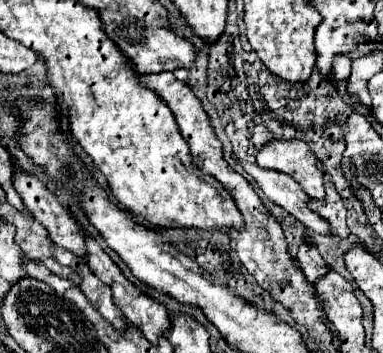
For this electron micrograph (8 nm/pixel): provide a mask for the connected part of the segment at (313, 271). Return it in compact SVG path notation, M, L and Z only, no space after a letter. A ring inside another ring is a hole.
M304 237L300 247L298 247L298 255L296 255L304 275L308 277L308 281L316 281L318 277L322 277L328 267L326 267L326 261L322 259L320 251L316 249L316 245L308 245L308 239Z

